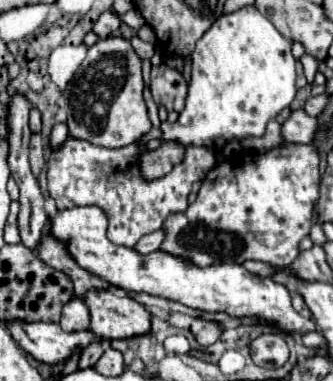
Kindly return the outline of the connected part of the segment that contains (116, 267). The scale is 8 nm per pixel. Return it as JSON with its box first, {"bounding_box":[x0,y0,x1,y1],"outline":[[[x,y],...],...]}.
{"bounding_box":[50,205,316,333],"outline":[[[96,205],[58,211],[58,215],[50,221],[52,235],[56,235],[62,241],[68,241],[68,251],[78,261],[78,265],[106,279],[114,287],[178,301],[200,311],[212,311],[212,313],[224,311],[234,317],[258,315],[262,319],[274,321],[280,329],[286,329],[286,331],[308,333],[316,329],[312,319],[304,319],[302,315],[294,311],[288,289],[284,285],[274,283],[268,277],[254,275],[246,271],[242,265],[230,265],[230,263],[196,267],[190,259],[168,255],[166,251],[160,251],[160,249],[148,255],[140,255],[134,247],[114,245],[106,237],[106,229],[108,229],[108,217],[104,215],[104,209]]]}

